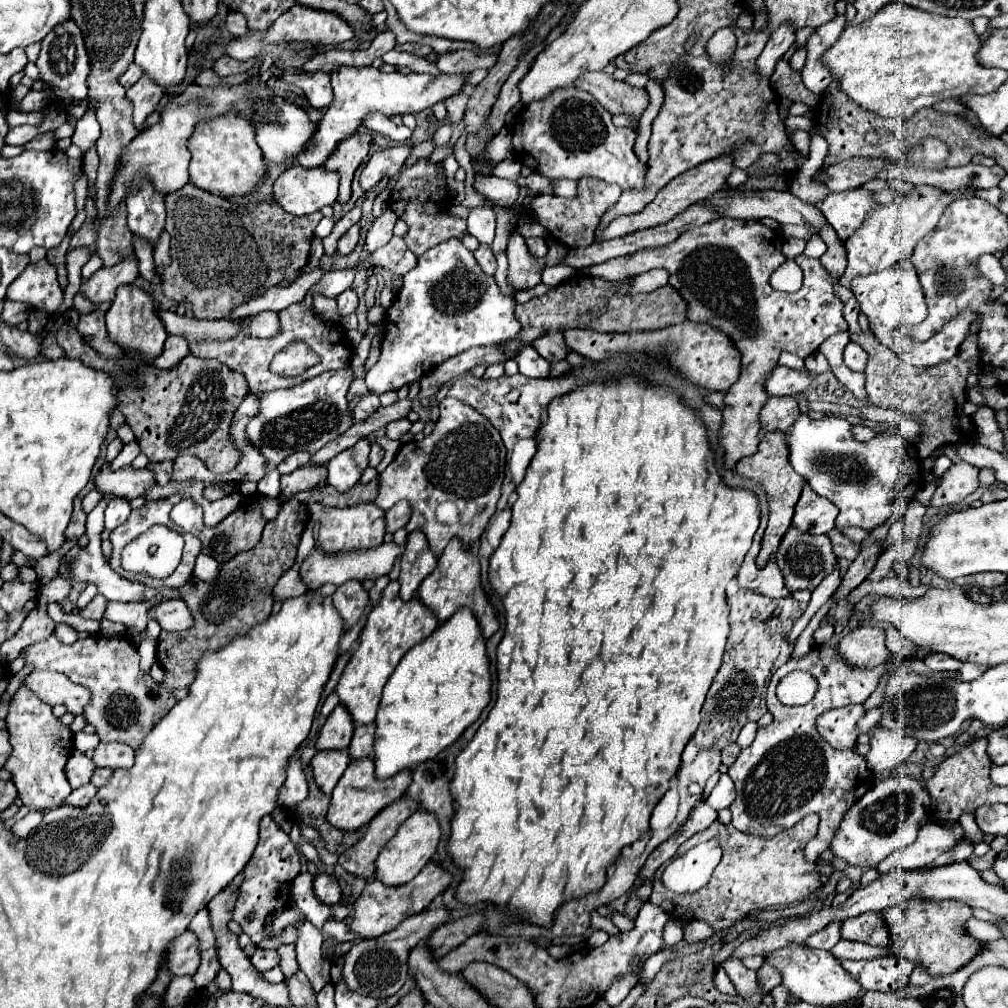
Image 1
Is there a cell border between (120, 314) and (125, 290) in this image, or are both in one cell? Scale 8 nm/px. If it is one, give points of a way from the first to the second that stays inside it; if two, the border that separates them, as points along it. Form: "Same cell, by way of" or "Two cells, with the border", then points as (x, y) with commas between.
Same cell, by way of (126, 302)

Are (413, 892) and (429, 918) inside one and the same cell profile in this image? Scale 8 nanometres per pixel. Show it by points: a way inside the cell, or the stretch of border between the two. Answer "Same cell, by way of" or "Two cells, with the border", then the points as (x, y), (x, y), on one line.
Two cells, with the border (363, 939), (373, 939), (388, 933), (388, 931), (393, 931), (408, 917), (417, 915), (428, 908)

